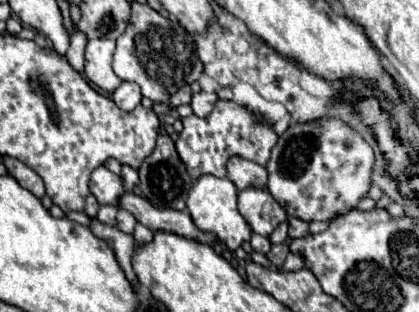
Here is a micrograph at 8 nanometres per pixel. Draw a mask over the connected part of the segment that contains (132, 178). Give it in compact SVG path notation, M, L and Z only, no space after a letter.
M122 165L120 177L122 177L122 183L124 183L126 191L132 191L132 187L138 183L138 171L132 169L130 165Z

